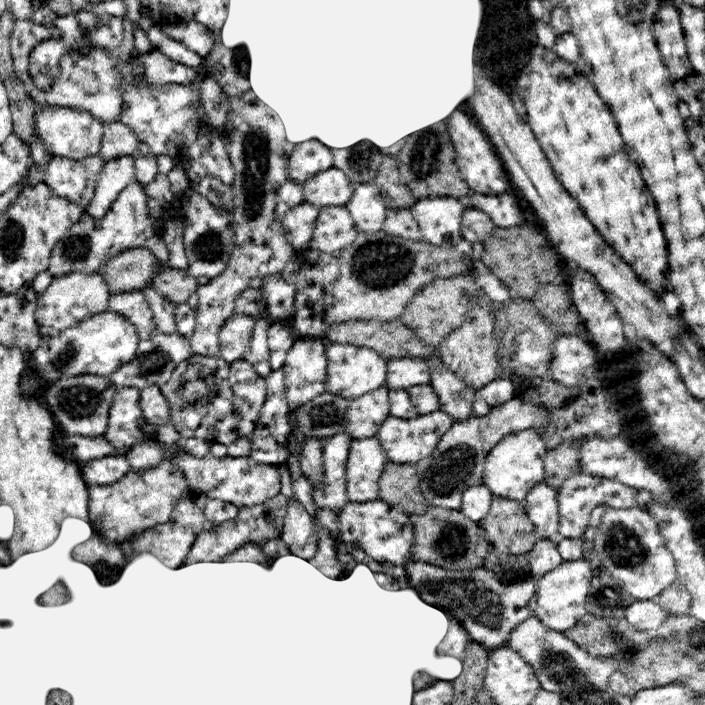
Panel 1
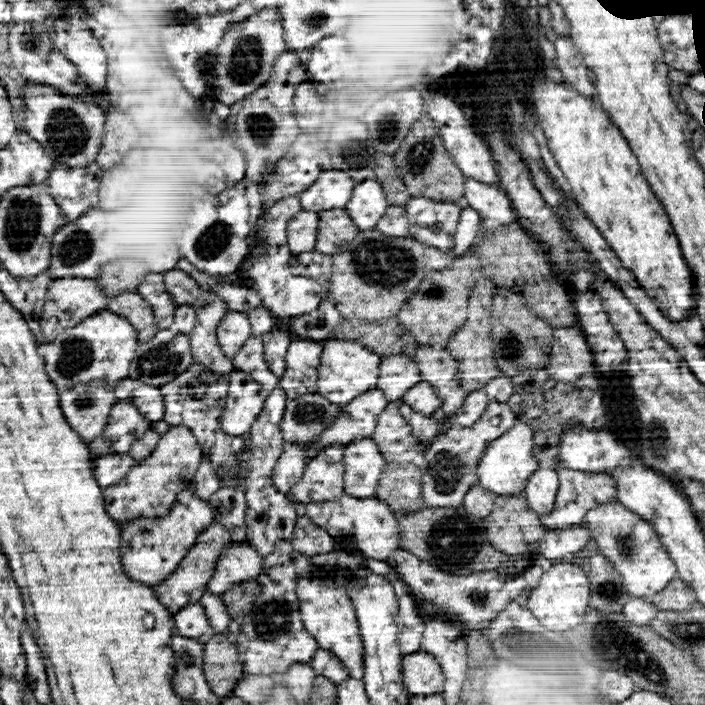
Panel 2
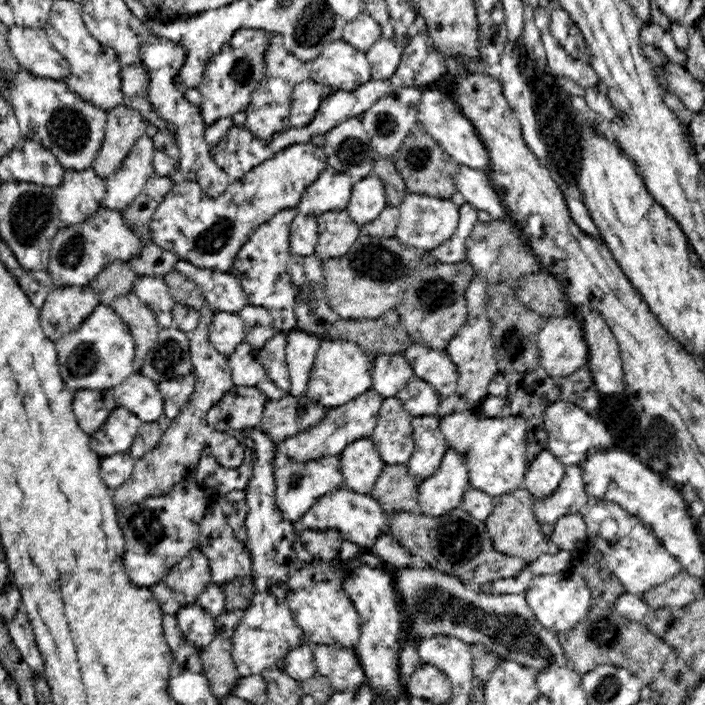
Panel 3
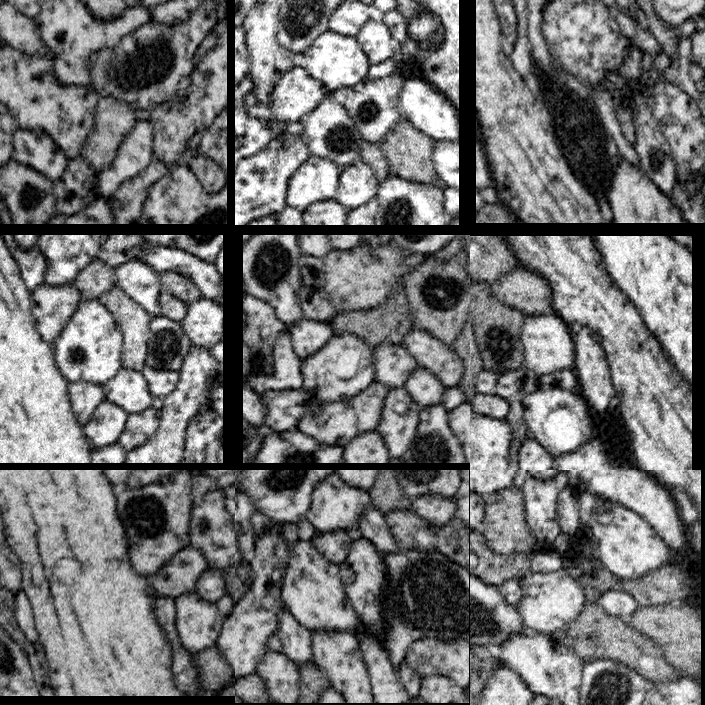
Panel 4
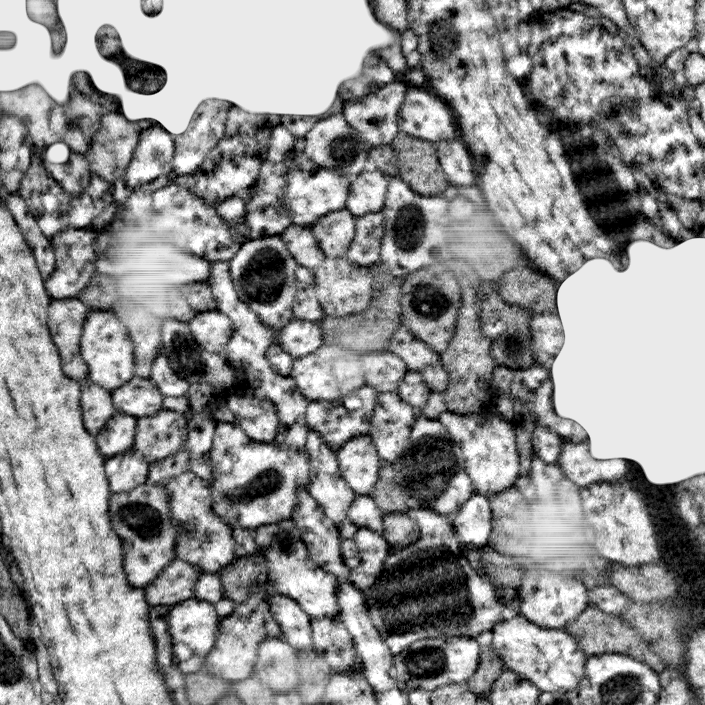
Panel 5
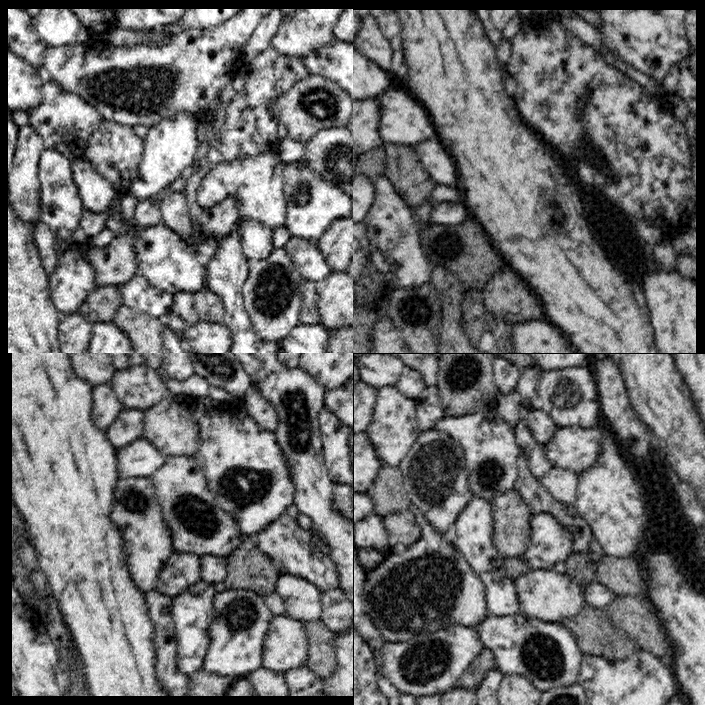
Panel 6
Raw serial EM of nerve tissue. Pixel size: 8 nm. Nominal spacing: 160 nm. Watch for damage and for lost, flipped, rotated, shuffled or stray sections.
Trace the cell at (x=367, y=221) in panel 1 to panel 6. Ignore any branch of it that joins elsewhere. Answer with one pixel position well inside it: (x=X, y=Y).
(x=353, y=206)

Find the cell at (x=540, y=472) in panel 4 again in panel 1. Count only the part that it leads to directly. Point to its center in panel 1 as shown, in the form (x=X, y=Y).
(x=542, y=505)

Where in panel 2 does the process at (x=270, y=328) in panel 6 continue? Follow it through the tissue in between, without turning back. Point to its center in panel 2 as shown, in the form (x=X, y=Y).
(x=284, y=294)

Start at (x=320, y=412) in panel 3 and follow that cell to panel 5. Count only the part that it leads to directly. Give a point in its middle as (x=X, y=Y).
(x=259, y=418)

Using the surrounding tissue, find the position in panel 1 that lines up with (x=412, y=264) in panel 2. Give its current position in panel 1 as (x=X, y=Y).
(x=412, y=264)

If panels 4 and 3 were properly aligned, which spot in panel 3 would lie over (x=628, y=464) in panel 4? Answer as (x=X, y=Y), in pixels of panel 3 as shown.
(x=641, y=464)

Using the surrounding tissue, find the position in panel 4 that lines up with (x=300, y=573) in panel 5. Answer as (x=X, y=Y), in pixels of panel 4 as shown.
(x=299, y=571)

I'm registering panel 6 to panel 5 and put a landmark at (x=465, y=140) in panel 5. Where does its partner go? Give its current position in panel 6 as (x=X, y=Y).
(x=455, y=149)

